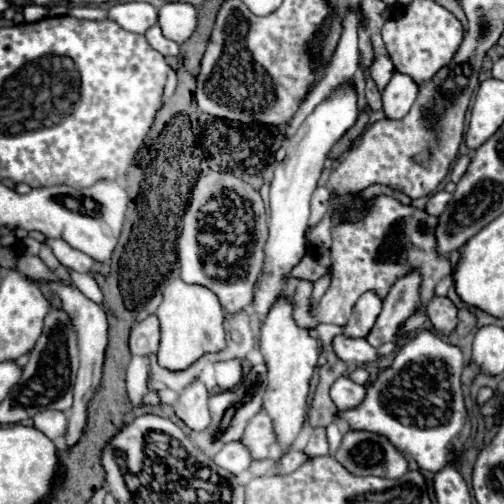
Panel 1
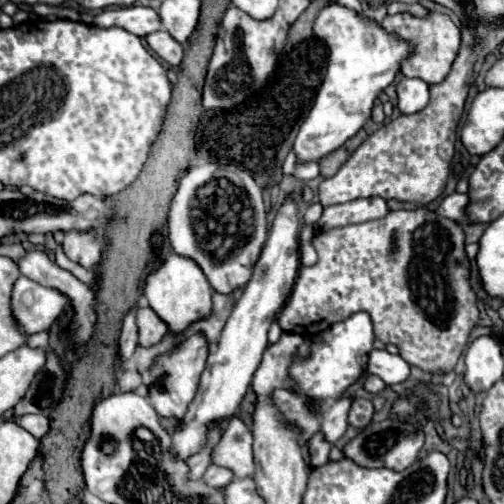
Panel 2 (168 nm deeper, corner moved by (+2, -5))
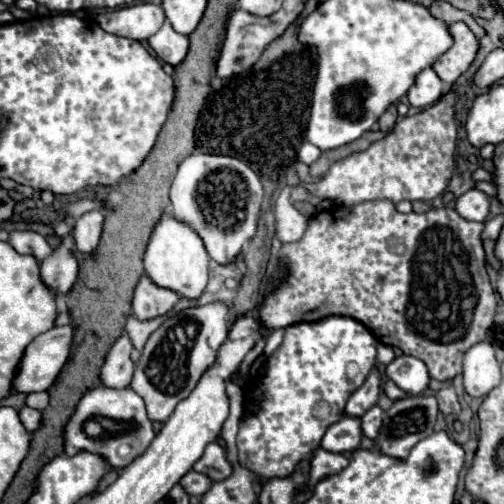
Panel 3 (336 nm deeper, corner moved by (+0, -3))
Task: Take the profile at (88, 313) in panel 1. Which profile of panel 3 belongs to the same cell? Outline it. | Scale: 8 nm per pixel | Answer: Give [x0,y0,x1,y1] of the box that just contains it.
[8,231,52,261]

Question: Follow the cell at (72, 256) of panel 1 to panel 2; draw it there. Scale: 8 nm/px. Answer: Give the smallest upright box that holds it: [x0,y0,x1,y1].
[62,233,102,269]

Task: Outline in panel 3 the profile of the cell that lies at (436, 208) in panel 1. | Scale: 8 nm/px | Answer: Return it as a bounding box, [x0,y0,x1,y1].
[456,189,490,221]

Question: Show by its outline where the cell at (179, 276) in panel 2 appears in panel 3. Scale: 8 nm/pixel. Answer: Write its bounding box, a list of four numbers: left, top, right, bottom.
[144,213,210,299]

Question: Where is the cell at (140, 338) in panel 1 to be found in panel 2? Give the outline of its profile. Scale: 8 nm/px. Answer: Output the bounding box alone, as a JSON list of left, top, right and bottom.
[138,307,168,347]

